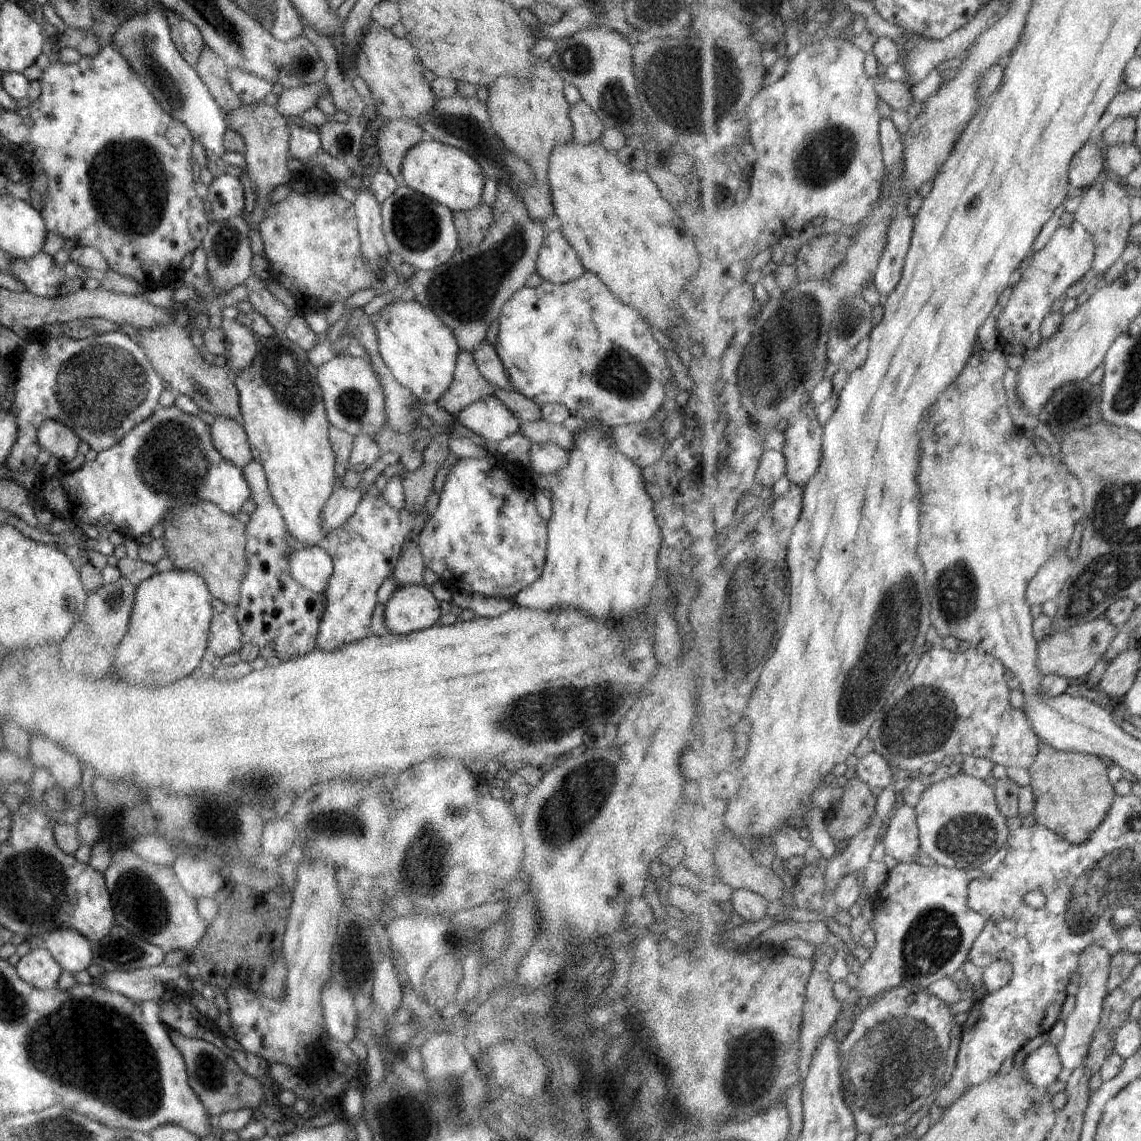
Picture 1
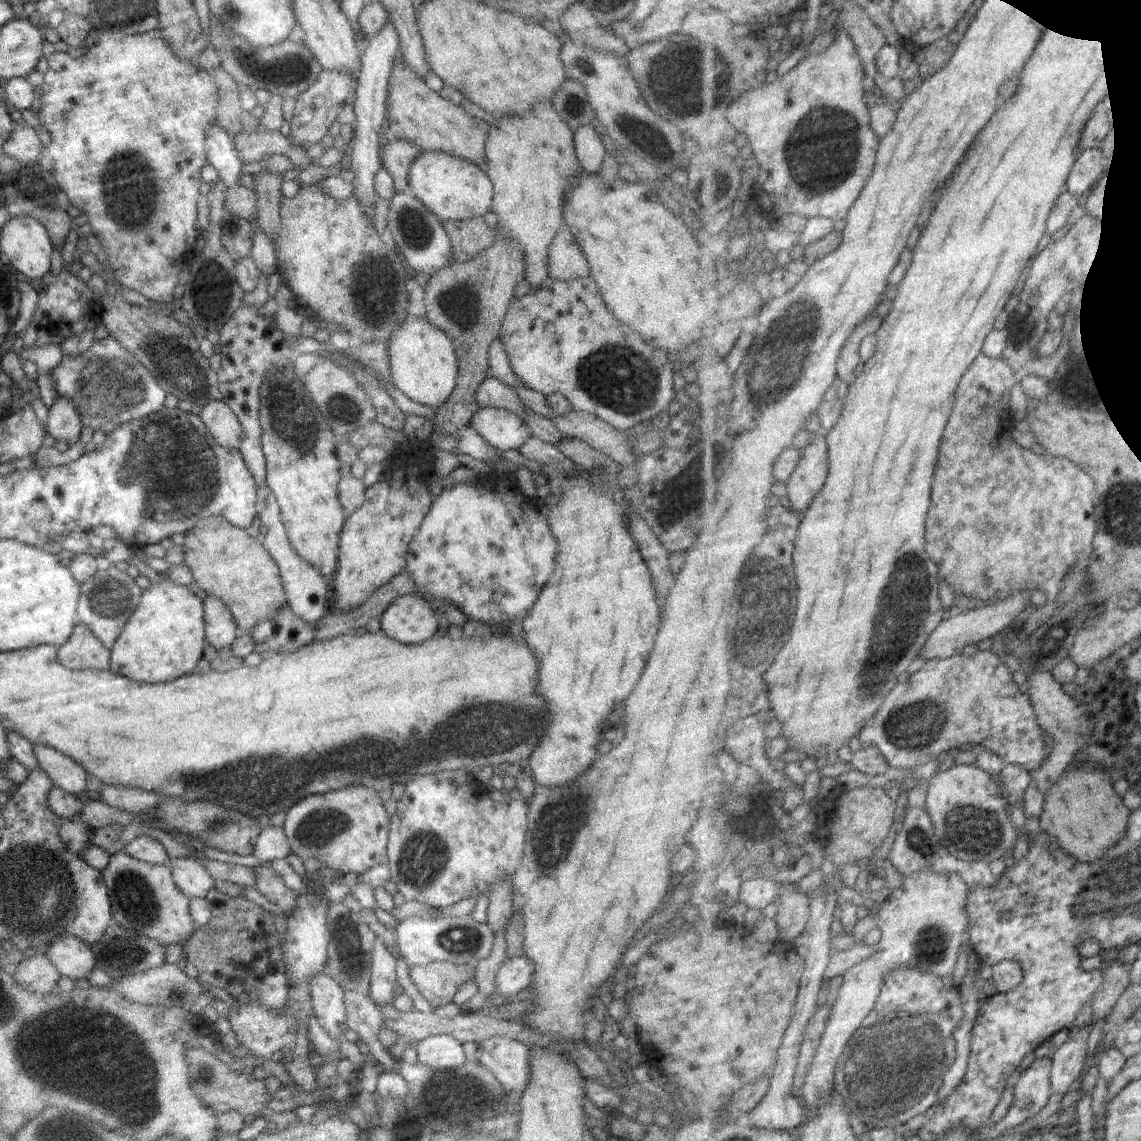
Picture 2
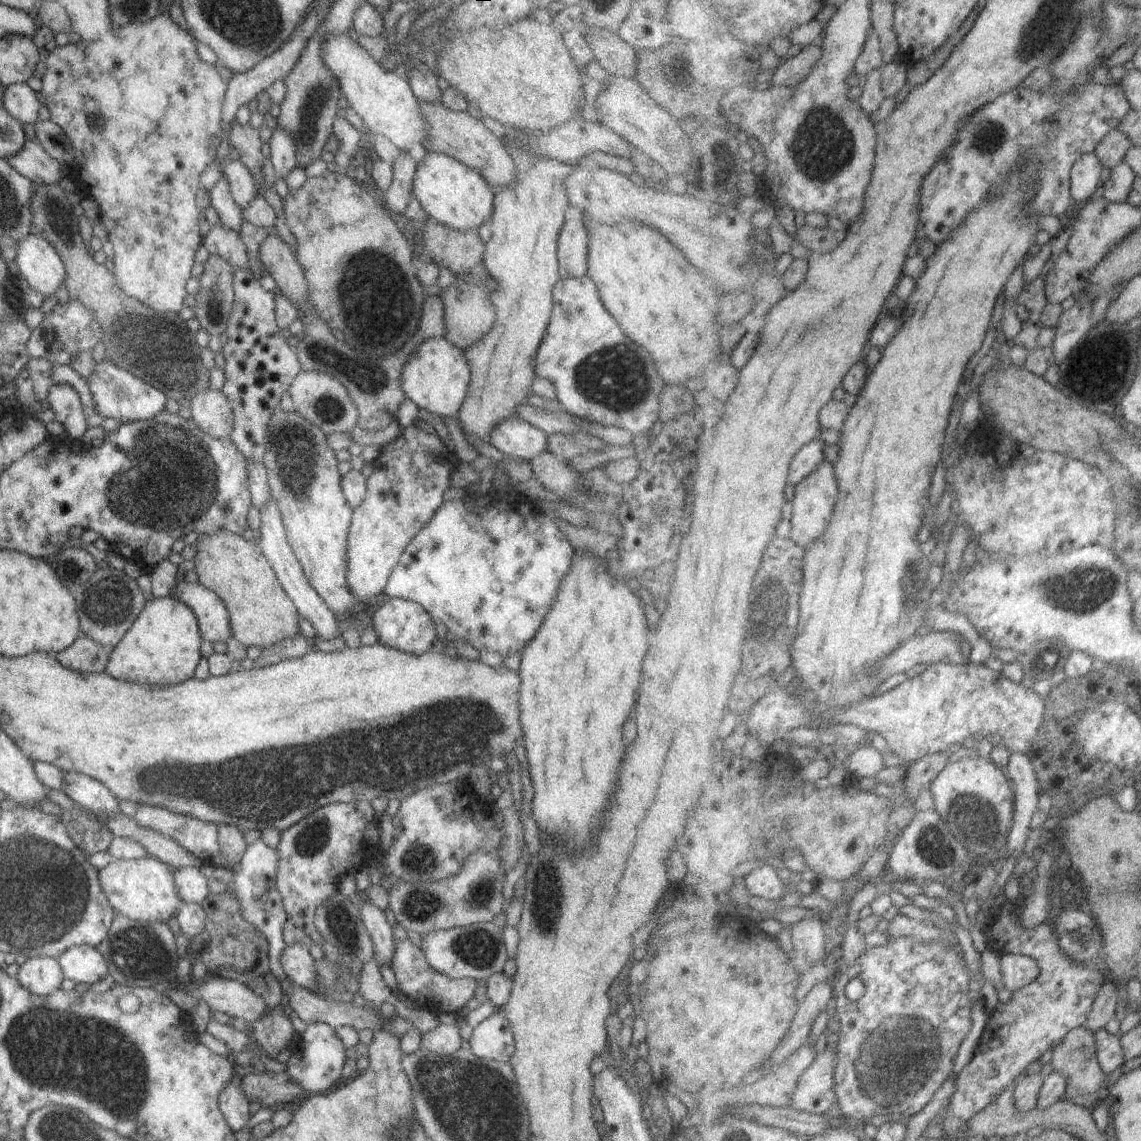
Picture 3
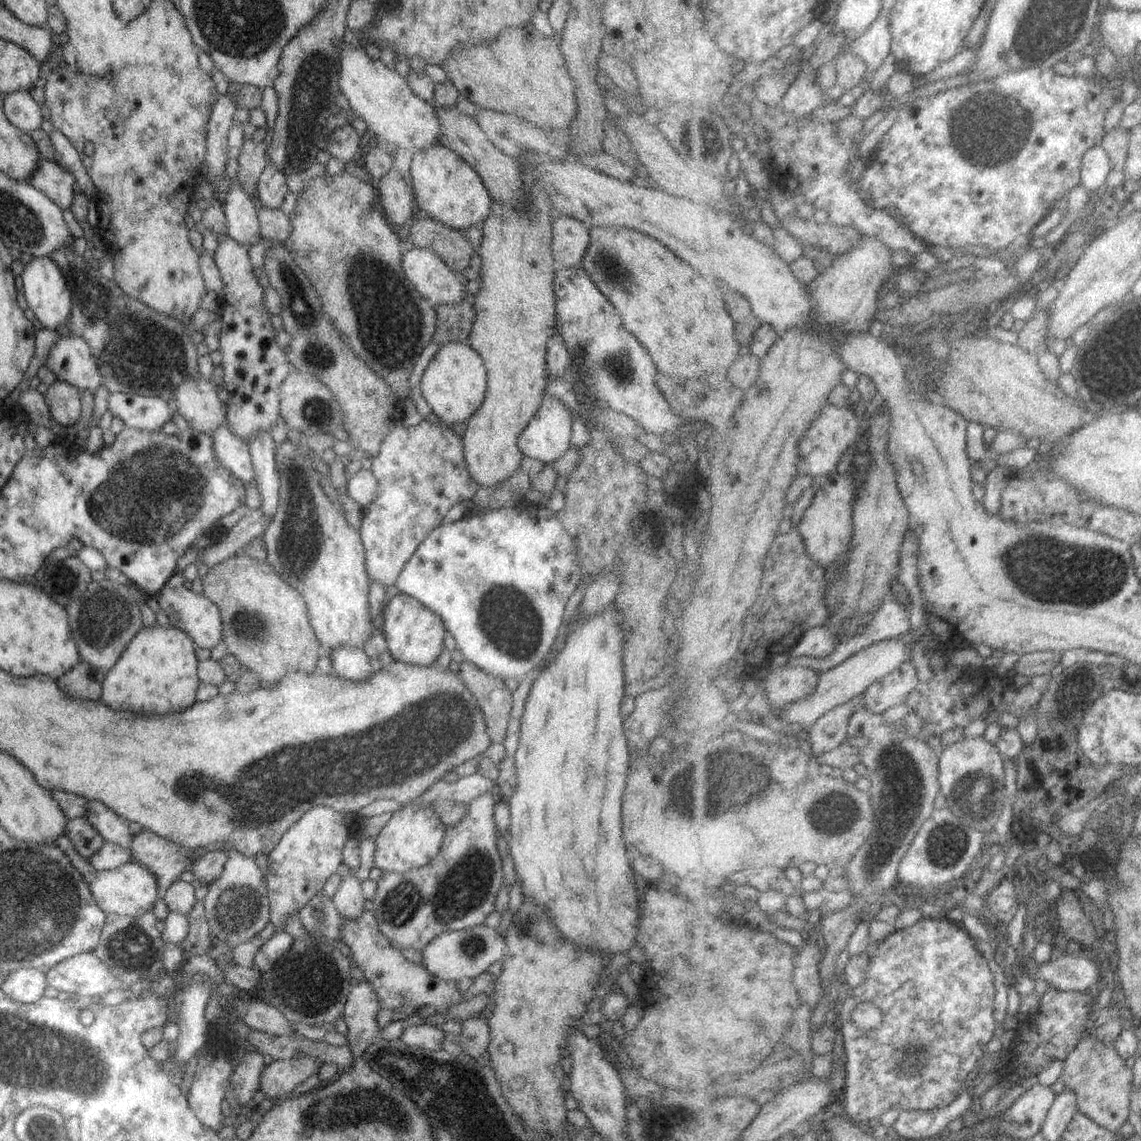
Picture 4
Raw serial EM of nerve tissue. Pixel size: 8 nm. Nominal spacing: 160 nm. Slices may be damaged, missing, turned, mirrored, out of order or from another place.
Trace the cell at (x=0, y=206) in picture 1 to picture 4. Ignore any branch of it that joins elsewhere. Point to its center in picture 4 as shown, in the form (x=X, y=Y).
(x=46, y=294)

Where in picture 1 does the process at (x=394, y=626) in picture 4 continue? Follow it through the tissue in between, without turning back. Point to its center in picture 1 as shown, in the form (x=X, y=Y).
(x=412, y=608)

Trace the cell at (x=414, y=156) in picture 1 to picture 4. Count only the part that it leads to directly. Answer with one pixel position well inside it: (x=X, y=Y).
(x=443, y=186)

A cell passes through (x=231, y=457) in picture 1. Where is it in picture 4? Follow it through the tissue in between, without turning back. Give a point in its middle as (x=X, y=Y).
(x=203, y=411)

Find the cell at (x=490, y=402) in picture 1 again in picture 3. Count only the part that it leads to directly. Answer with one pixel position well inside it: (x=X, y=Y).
(x=515, y=438)

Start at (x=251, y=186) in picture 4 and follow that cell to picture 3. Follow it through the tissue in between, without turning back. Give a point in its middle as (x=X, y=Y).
(x=243, y=137)

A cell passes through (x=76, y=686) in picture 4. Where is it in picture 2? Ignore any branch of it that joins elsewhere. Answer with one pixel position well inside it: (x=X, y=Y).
(x=83, y=651)

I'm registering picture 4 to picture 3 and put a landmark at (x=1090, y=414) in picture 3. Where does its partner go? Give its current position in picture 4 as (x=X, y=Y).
(x=1095, y=411)

